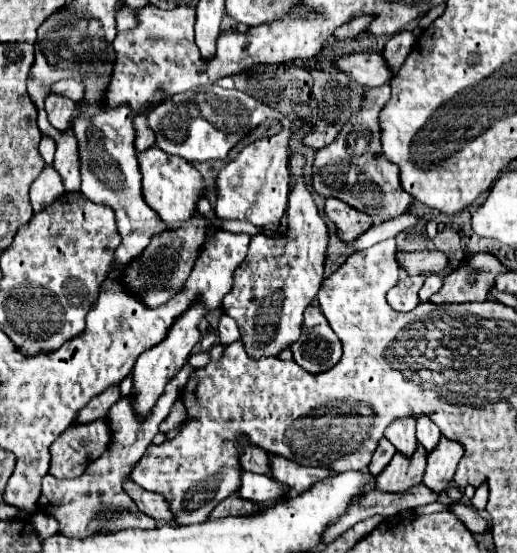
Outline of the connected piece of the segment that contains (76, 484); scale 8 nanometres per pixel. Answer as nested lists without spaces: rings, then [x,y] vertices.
[[[187,363],[177,377],[173,377],[165,393],[159,397],[157,405],[153,407],[153,413],[149,415],[145,423],[135,421],[133,409],[131,409],[131,397],[119,399],[107,413],[105,421],[111,425],[111,449],[103,453],[97,461],[93,461],[87,471],[81,477],[75,479],[55,479],[51,475],[43,477],[43,493],[39,499],[39,511],[55,517],[61,523],[61,533],[67,537],[89,537],[93,533],[115,533],[121,529],[131,529],[131,527],[141,527],[141,529],[151,529],[155,527],[155,519],[147,517],[141,513],[135,505],[135,501],[125,493],[123,483],[129,479],[131,469],[135,467],[135,461],[143,457],[145,449],[157,435],[159,423],[169,415],[171,405],[177,401],[183,385],[187,383],[193,367]]]

